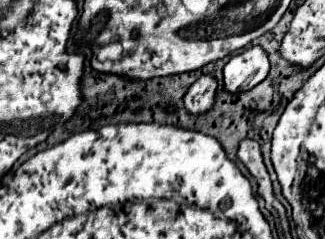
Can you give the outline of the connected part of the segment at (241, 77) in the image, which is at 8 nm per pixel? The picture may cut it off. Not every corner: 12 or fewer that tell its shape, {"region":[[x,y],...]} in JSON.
{"region":[[262,47],[224,65],[224,89],[248,91],[270,73]]}

